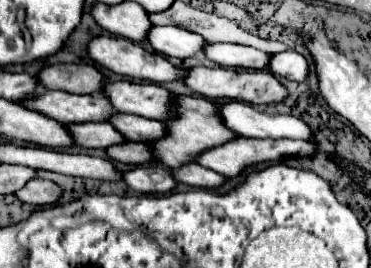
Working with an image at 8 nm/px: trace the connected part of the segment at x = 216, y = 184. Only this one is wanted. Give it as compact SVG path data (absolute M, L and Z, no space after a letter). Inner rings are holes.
M188 164L186 168L178 168L178 170L174 170L172 176L178 182L184 182L194 188L220 188L226 182L226 178L222 178L222 174L202 168L200 164Z

